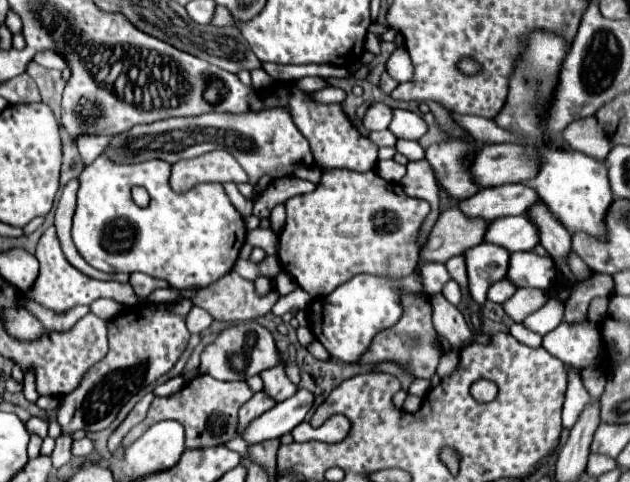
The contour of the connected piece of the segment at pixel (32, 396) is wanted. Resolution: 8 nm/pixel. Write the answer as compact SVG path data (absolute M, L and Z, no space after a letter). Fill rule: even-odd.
M27 369L27 371L23 371L23 375L25 375L25 381L23 381L23 393L25 393L25 397L31 401L31 403L35 403L37 399L39 399L39 395L37 395L37 391L35 391L35 373L33 373L33 369Z

